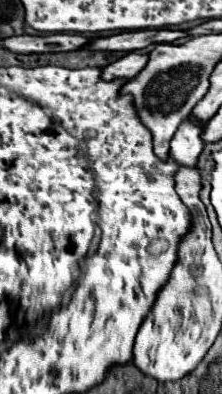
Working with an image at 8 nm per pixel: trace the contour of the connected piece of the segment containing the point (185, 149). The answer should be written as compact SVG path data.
M186 117L180 123L178 131L174 133L174 137L170 141L170 155L180 165L196 165L198 155L204 147L204 141L202 141L202 127L204 125L206 125L204 121L198 121L192 117Z

